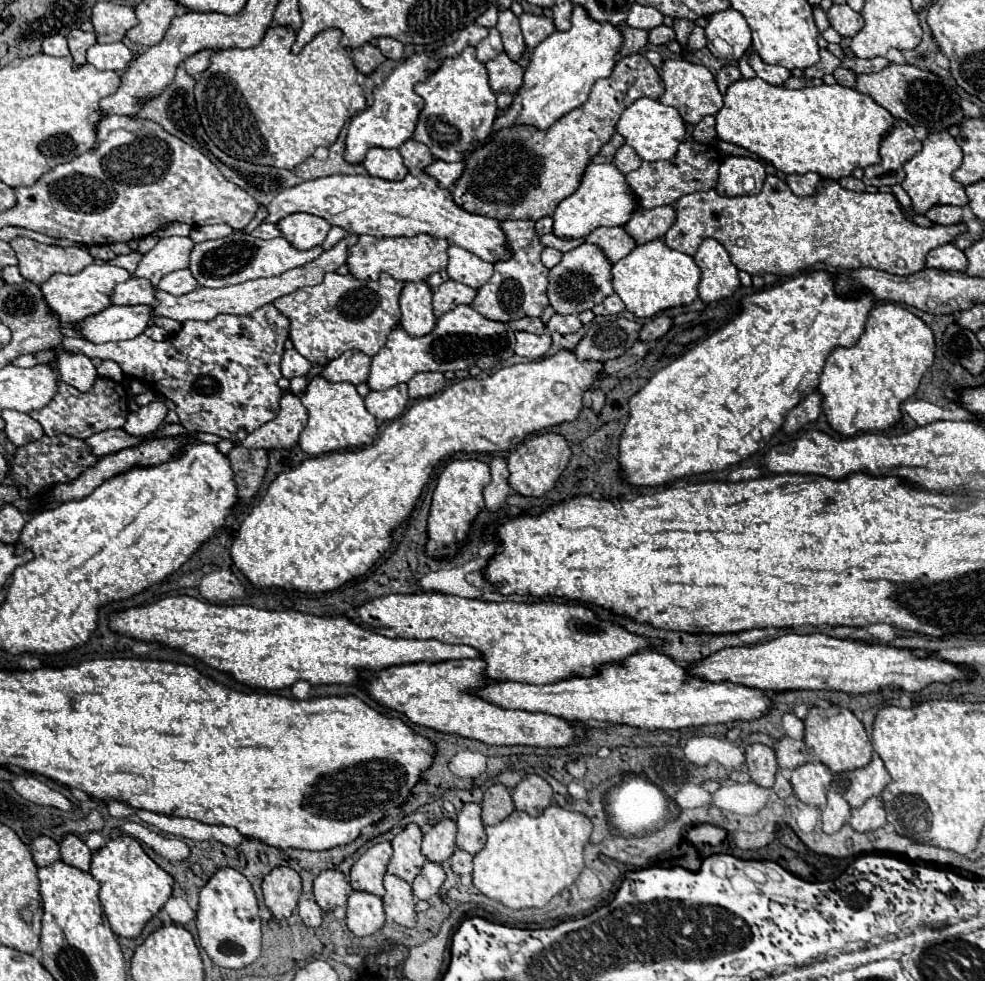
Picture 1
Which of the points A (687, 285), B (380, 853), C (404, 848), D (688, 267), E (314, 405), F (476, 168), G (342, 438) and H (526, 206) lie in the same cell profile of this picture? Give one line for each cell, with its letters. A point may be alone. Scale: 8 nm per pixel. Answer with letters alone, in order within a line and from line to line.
A D
B
C
E G
F H

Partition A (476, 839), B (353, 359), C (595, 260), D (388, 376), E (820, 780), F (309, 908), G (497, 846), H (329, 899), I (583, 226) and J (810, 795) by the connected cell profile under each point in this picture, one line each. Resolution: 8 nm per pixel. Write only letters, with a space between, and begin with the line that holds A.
A
B
C
D
E J
F
G
H
I

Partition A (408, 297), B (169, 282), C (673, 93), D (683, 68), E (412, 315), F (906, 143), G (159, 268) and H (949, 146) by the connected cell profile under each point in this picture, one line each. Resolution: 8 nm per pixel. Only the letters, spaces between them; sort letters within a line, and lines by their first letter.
A E
B
C D
F
G
H

